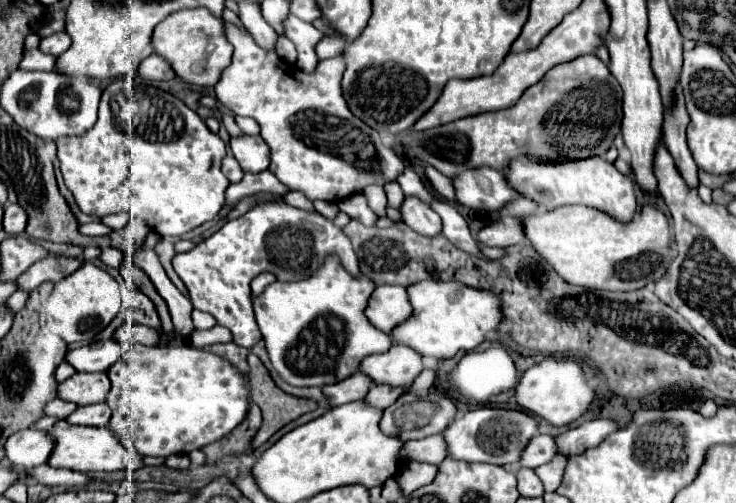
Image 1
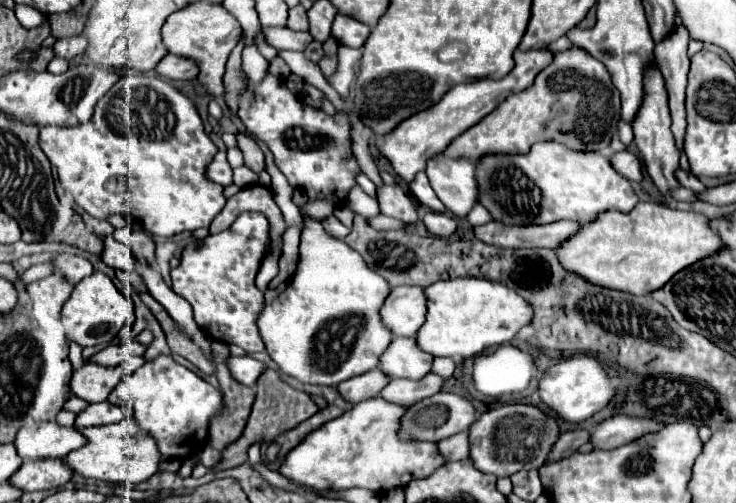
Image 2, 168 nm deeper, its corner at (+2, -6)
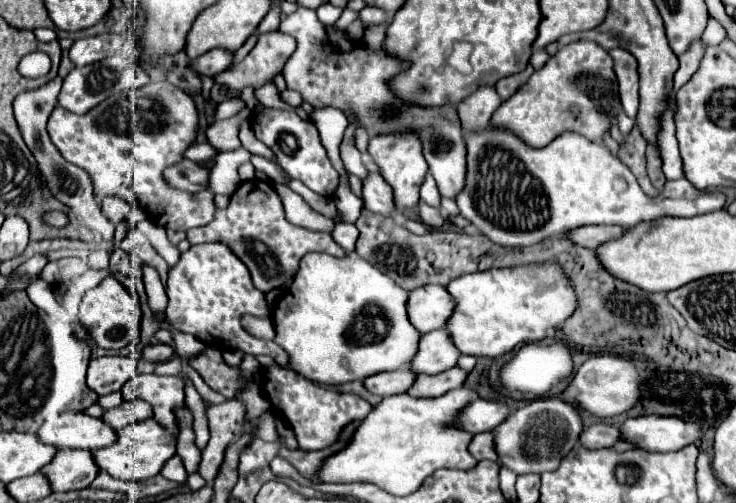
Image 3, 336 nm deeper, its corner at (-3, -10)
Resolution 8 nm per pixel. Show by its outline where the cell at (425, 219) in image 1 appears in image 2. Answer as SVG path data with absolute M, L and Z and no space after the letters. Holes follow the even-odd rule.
M377 188L377 200L381 206L381 214L399 218L403 222L419 222L419 206L407 192L403 192L403 188Z

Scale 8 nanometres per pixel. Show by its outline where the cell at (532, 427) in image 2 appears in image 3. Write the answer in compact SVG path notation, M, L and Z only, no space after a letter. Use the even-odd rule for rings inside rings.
M542 398L524 408L518 408L496 430L496 452L500 462L516 474L542 474L558 468L560 460L578 444L584 424L578 410L560 398Z

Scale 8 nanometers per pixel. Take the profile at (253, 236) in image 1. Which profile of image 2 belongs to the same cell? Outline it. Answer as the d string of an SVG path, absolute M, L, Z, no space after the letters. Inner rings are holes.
M245 212L229 230L189 244L183 250L181 264L171 270L173 292L193 306L195 320L205 328L205 334L225 344L237 344L247 354L265 350L255 326L255 318L264 306L264 293L255 285L255 276L269 248L269 220L261 212Z

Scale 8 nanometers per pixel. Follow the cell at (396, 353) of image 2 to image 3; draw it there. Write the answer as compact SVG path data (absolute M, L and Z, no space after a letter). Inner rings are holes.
M434 330L422 336L418 356L412 360L412 370L418 374L438 374L454 368L460 358L460 350L454 346L448 330Z

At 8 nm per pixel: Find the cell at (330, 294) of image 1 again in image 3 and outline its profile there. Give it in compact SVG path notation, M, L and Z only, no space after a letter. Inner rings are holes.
M314 252L300 260L294 282L274 304L274 342L288 352L292 370L326 386L408 368L422 334L410 324L406 304L408 292L356 252L344 258Z

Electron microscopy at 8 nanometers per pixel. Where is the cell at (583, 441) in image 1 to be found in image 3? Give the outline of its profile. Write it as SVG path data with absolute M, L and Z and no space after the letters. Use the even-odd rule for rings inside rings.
M640 416L622 424L626 440L650 452L670 452L694 444L702 438L698 422L686 422L676 416Z

